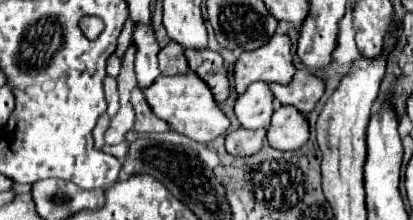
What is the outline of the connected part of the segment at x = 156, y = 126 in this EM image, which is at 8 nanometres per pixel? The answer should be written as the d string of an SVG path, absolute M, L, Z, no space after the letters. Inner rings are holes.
M132 89L132 107L136 111L136 123L134 123L134 131L144 131L144 133L162 133L162 131L168 131L168 125L158 119L152 109L148 107L144 95L140 89Z

